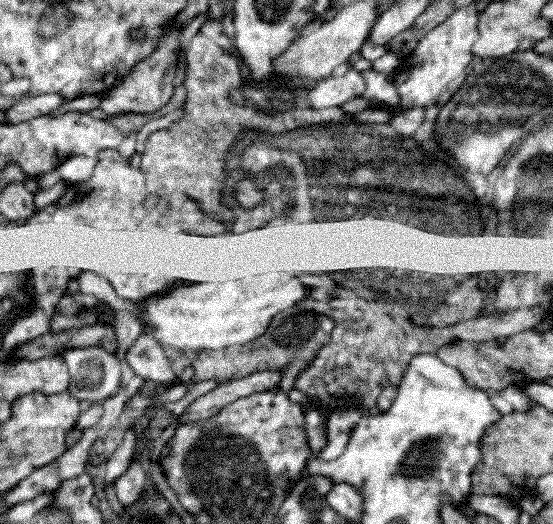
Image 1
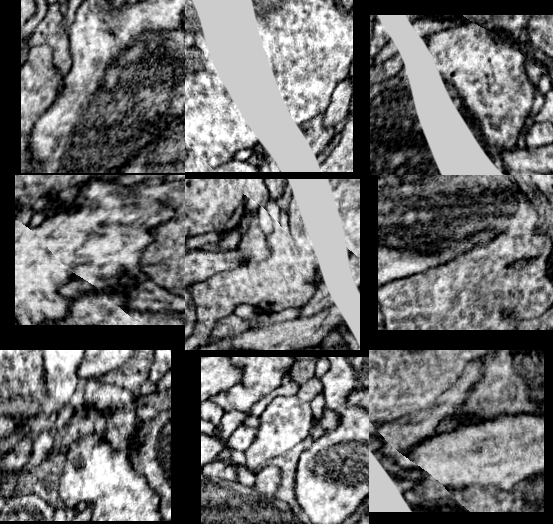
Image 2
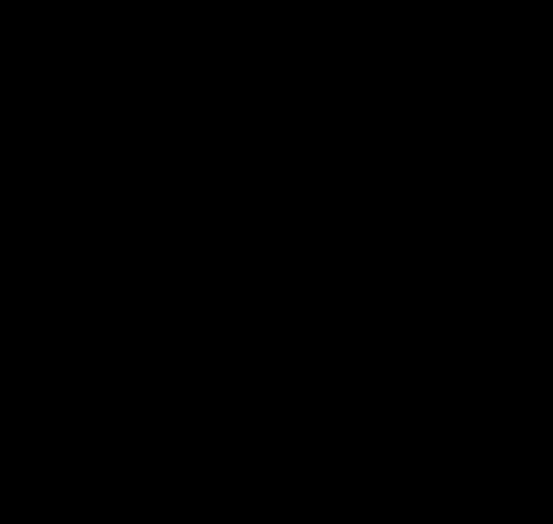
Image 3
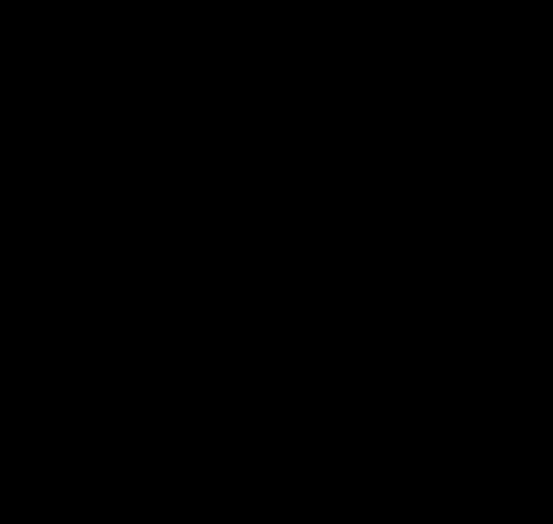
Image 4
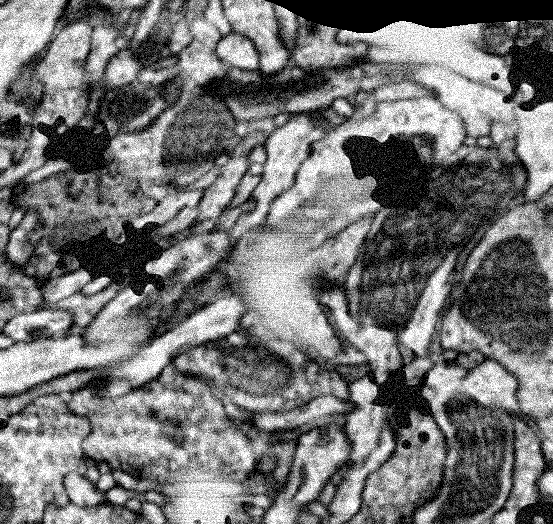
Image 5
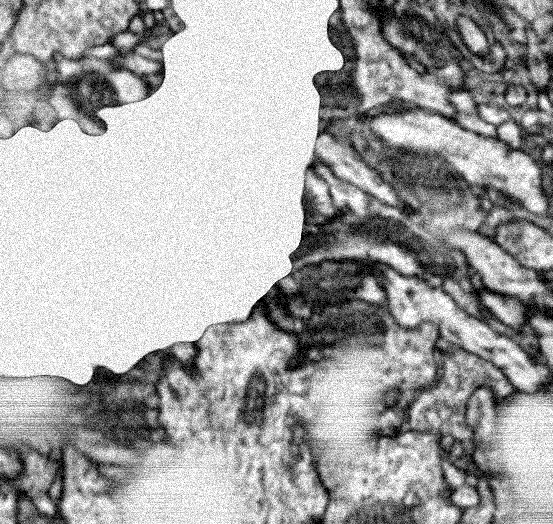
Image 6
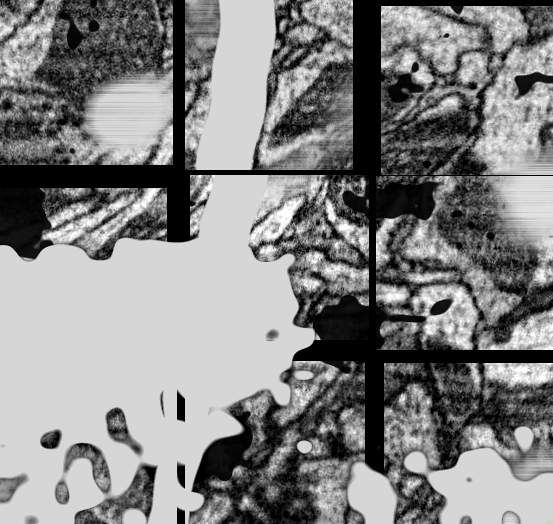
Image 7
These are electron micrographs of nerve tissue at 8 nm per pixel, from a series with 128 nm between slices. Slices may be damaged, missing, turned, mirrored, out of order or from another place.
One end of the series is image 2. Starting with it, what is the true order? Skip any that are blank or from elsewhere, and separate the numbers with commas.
2, 1, 5, 7, 6

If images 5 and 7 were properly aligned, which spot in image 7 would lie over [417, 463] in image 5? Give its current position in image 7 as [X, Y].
[397, 410]

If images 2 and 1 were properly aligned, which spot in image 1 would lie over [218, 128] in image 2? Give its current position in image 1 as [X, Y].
[78, 81]

